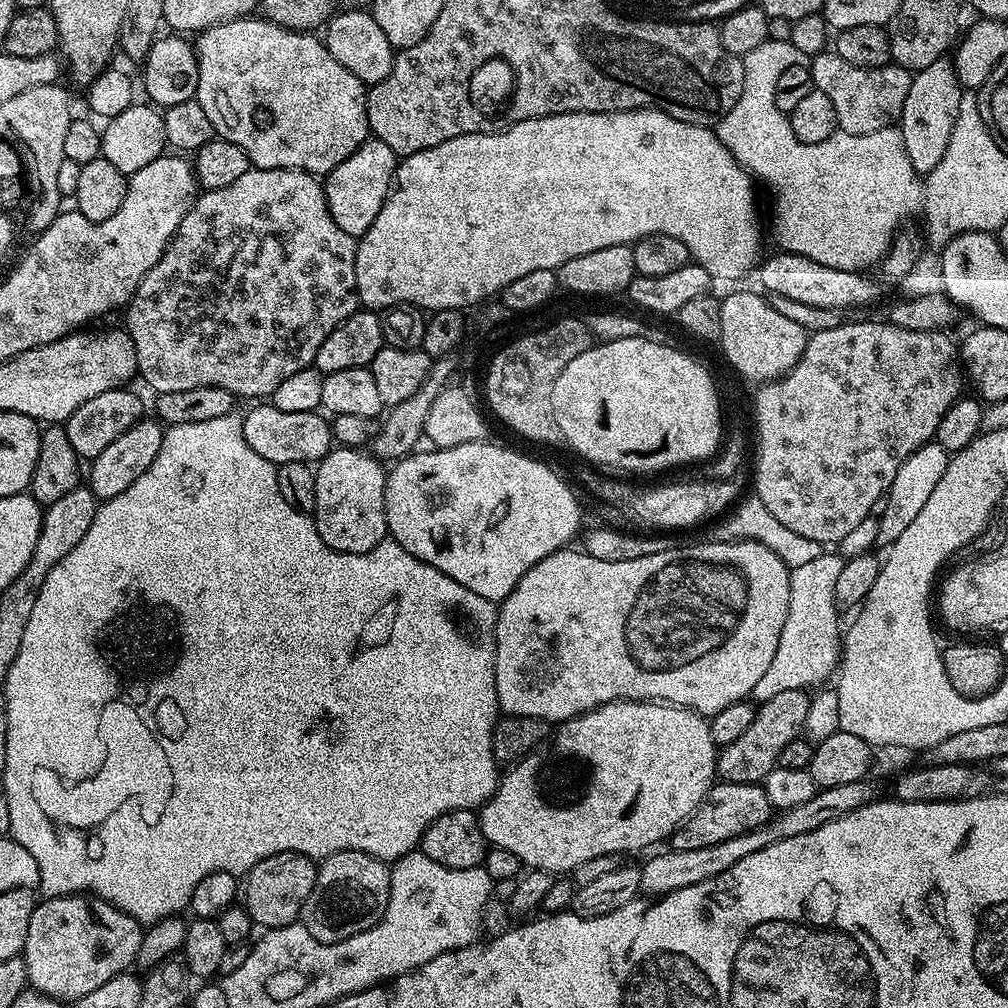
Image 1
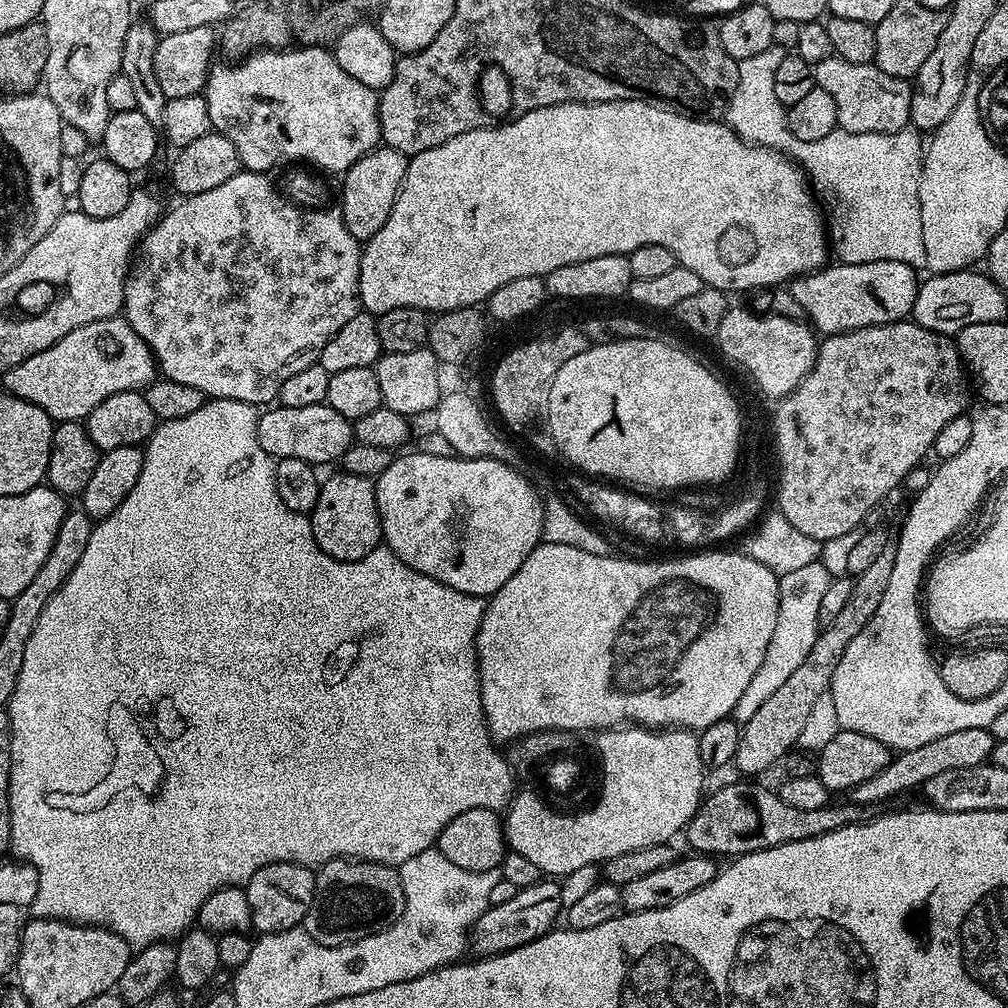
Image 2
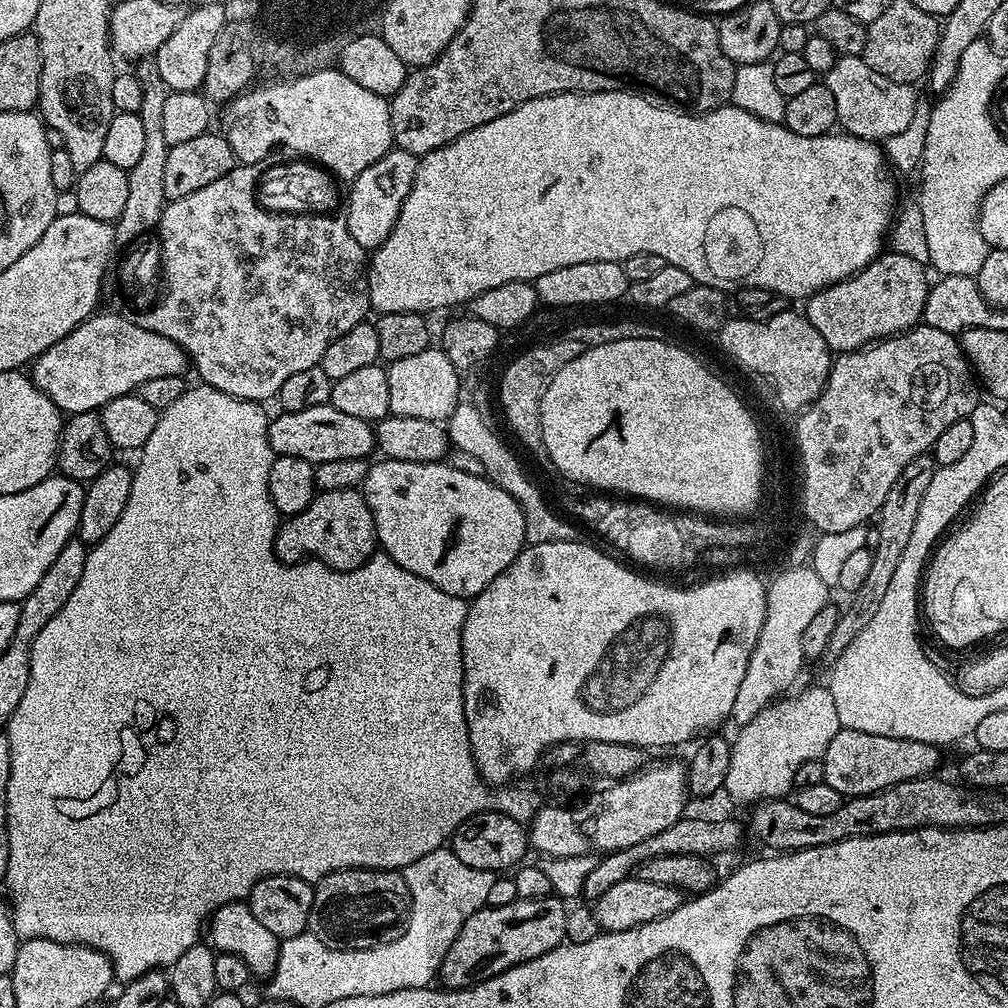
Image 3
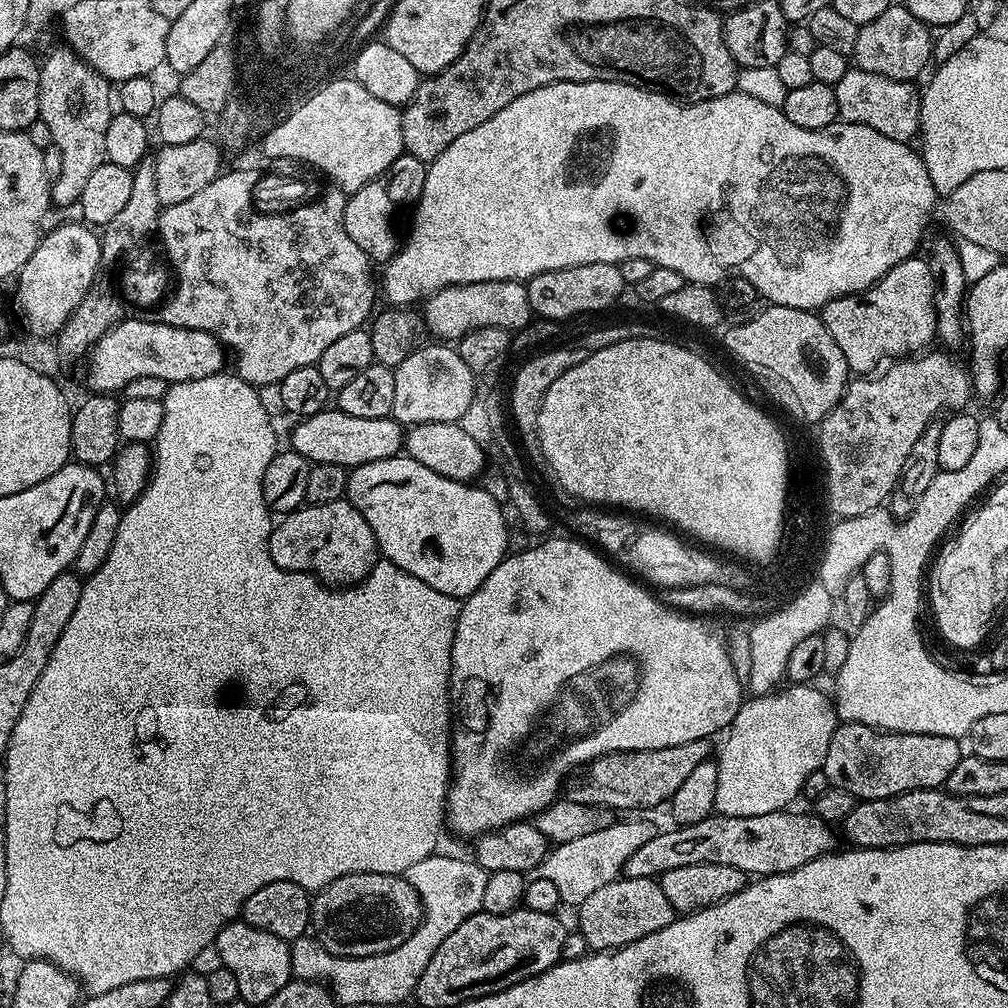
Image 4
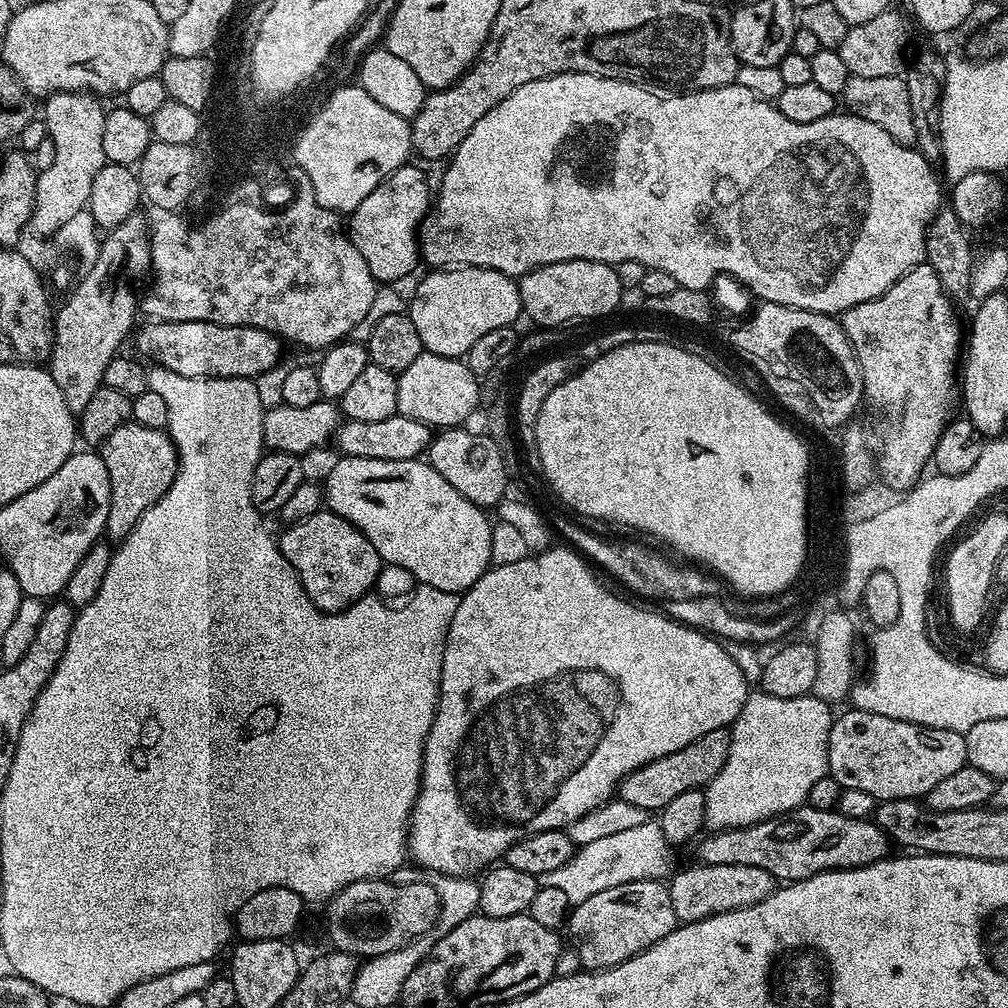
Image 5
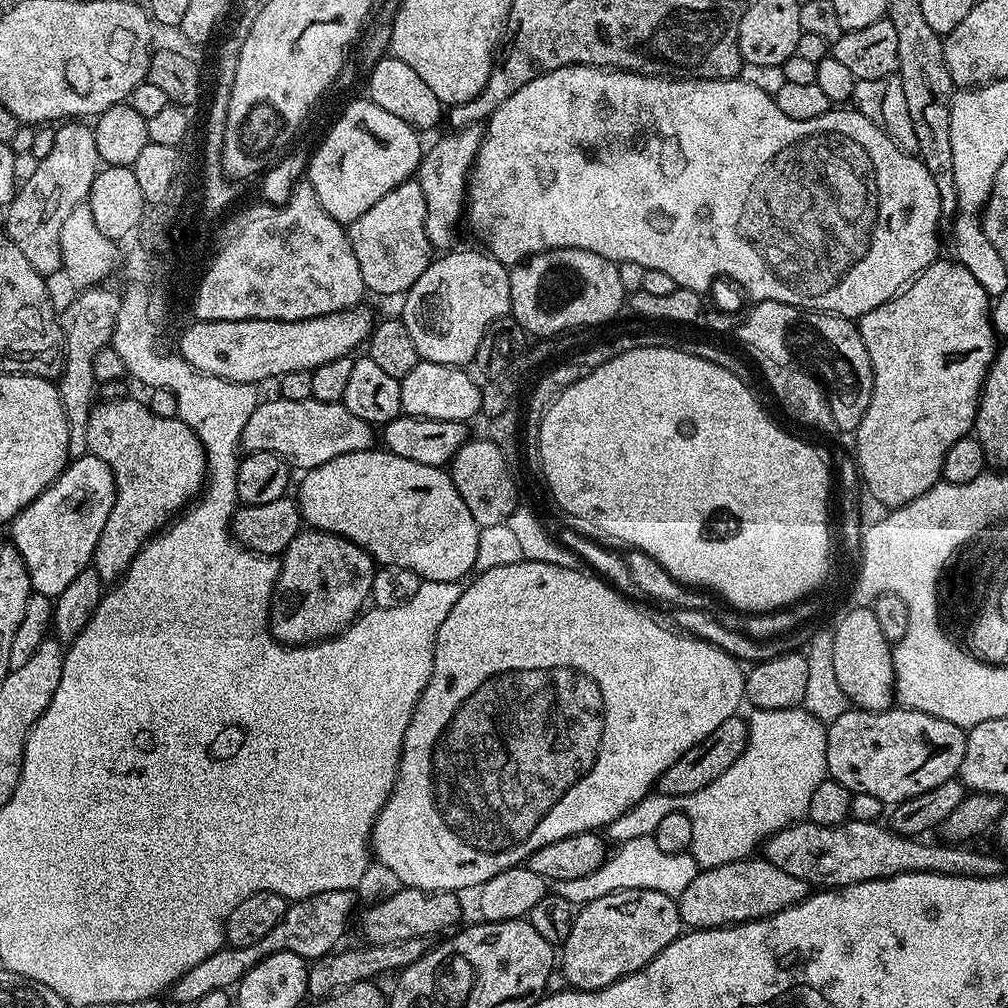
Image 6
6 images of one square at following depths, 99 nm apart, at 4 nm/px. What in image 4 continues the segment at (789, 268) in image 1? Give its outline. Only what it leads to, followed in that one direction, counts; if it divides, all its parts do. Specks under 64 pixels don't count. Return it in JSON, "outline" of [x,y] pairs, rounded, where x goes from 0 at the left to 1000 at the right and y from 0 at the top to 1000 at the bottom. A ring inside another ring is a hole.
{"outline":[[[908,253],[891,260],[859,288],[827,296],[813,307],[812,313],[823,327],[823,335],[831,339],[842,366],[849,371],[865,371],[878,360],[877,353],[900,355],[918,348],[924,342],[921,340],[930,336],[927,296],[921,259]]]}

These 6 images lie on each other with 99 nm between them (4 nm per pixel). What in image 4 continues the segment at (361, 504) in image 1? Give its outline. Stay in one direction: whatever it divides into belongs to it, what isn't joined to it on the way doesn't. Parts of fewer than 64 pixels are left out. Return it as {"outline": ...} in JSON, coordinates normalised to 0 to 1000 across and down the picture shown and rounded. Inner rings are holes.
{"outline":[[[344,495],[306,500],[279,511],[266,531],[266,549],[278,563],[288,567],[309,567],[318,579],[348,581],[357,579],[371,565],[378,551],[367,526],[367,518]]]}

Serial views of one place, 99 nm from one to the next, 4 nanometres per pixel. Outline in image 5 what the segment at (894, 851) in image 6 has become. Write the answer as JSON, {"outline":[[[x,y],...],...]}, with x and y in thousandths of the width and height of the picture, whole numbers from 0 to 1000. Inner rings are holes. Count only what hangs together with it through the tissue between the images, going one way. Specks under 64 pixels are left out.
{"outline":[[[801,800],[739,821],[716,821],[702,828],[689,838],[689,852],[693,856],[752,859],[752,863],[760,863],[771,875],[799,873],[813,865],[854,861],[878,852],[883,845],[880,827],[864,813],[839,812],[839,808],[828,804],[808,804]]]}

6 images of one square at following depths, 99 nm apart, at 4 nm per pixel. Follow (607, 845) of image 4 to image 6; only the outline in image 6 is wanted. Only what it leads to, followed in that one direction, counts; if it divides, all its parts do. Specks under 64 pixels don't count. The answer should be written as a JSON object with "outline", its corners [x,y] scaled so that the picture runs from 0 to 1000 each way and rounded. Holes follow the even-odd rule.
{"outline":[[[638,829],[622,833],[619,837],[610,840],[597,859],[588,867],[583,867],[579,871],[549,874],[548,883],[551,888],[562,891],[568,899],[584,897],[605,885],[615,885],[618,882],[650,883],[674,891],[693,864],[693,857],[686,846],[662,847],[661,844],[653,841],[653,837],[646,829]]]}

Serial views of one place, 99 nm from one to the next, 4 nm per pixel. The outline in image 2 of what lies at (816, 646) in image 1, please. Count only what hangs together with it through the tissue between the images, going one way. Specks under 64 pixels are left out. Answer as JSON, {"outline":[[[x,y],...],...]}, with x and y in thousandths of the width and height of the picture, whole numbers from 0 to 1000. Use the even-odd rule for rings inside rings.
{"outline":[[[813,558],[795,562],[793,565],[773,572],[772,617],[768,617],[768,633],[764,633],[764,641],[760,641],[760,653],[756,653],[756,661],[752,661],[752,666],[748,668],[748,673],[744,673],[736,692],[732,692],[732,700],[728,700],[725,713],[731,718],[737,720],[741,717],[755,703],[755,699],[779,680],[784,669],[788,669],[804,645],[807,645],[808,637],[815,624],[812,605],[815,602],[815,593],[819,589],[822,574],[819,562]]]}

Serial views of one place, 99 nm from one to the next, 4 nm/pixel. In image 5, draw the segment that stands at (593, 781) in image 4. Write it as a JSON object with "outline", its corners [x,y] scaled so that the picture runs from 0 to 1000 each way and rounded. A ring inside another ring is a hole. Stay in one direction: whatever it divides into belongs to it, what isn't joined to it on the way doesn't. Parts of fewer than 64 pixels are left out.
{"outline":[[[722,722],[704,724],[704,728],[696,728],[696,732],[688,732],[685,740],[677,740],[677,744],[669,744],[669,748],[661,748],[649,756],[641,756],[633,764],[621,768],[613,779],[614,793],[625,796],[625,800],[637,800],[643,807],[650,807],[659,802],[672,788],[686,782],[697,783],[720,760],[720,752],[724,748],[726,727]]]}

